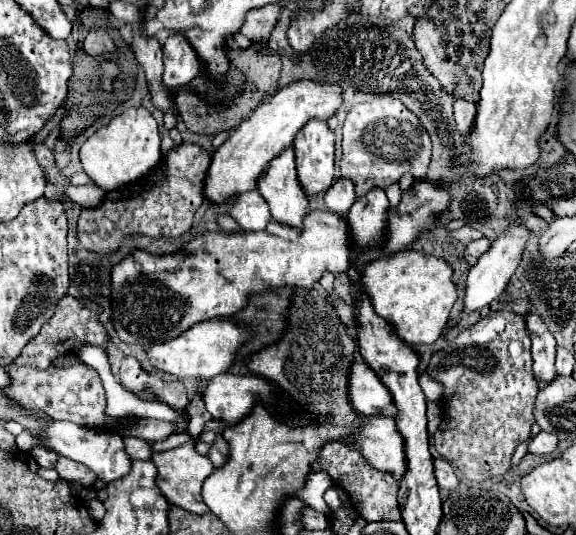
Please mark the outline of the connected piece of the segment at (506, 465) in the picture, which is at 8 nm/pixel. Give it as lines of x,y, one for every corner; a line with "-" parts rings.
498,311
464,329
454,341
448,343
448,347
434,353
430,359
430,377
444,385
444,395
440,399
444,407
444,421
434,433
434,447
468,479
484,481
504,475
510,469
510,459
516,445
530,435
530,427
534,423
532,409
538,395
538,383
532,375
530,345
532,341
526,327
526,317
512,311

